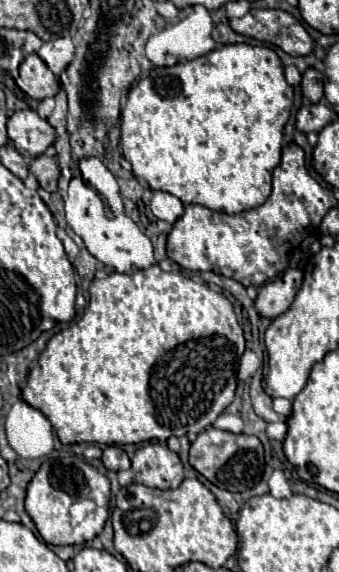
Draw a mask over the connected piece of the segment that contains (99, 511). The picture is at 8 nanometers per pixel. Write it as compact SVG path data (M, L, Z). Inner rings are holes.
M69 455L69 457L51 457L45 459L35 477L31 479L27 487L27 497L25 497L25 509L31 515L39 535L43 537L45 543L49 545L77 545L77 543L87 543L93 537L97 537L105 521L109 517L109 479L99 473L95 467L91 467L87 461L81 457ZM75 499L93 499L97 503L97 509L85 517L83 523L71 525L69 517L69 507Z

